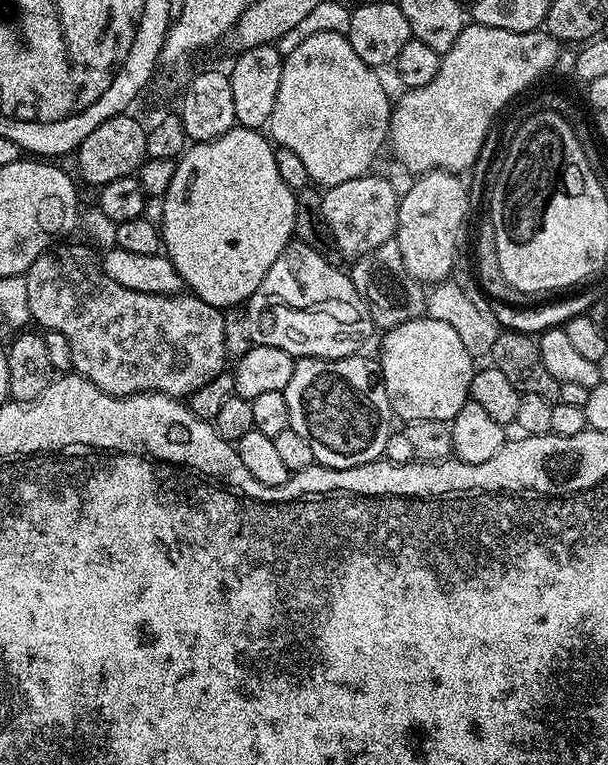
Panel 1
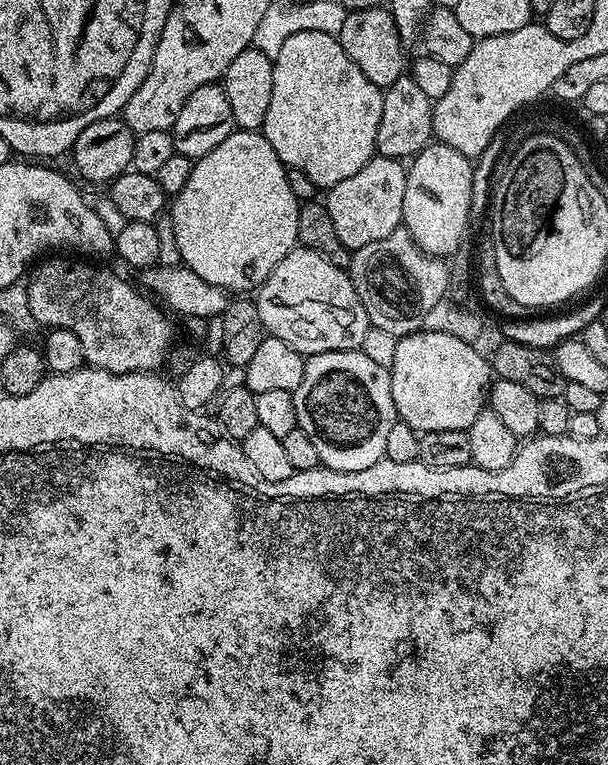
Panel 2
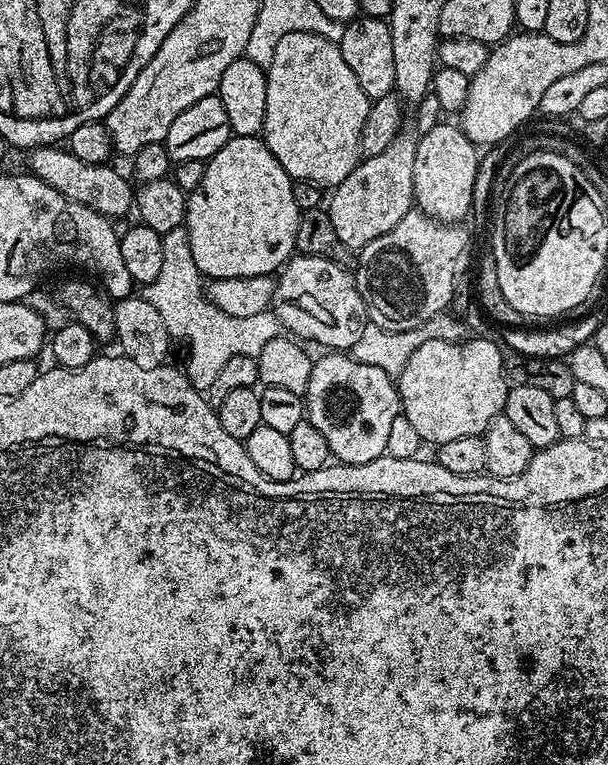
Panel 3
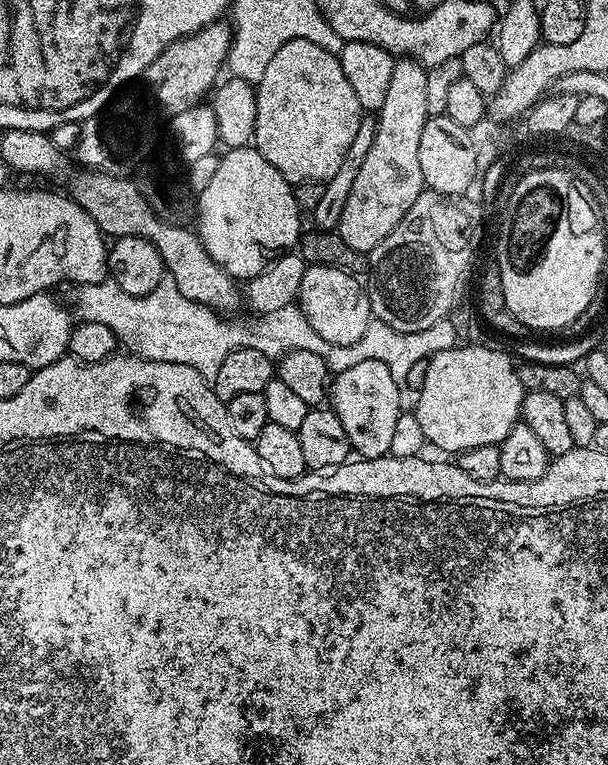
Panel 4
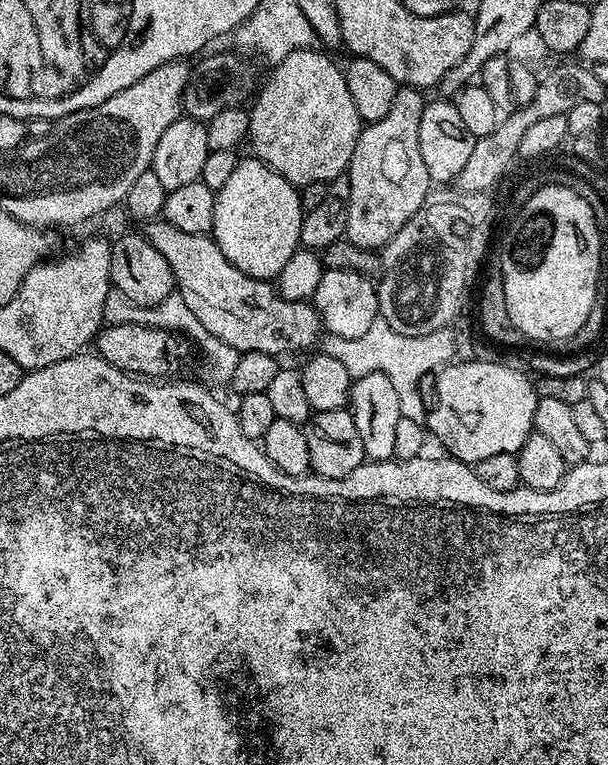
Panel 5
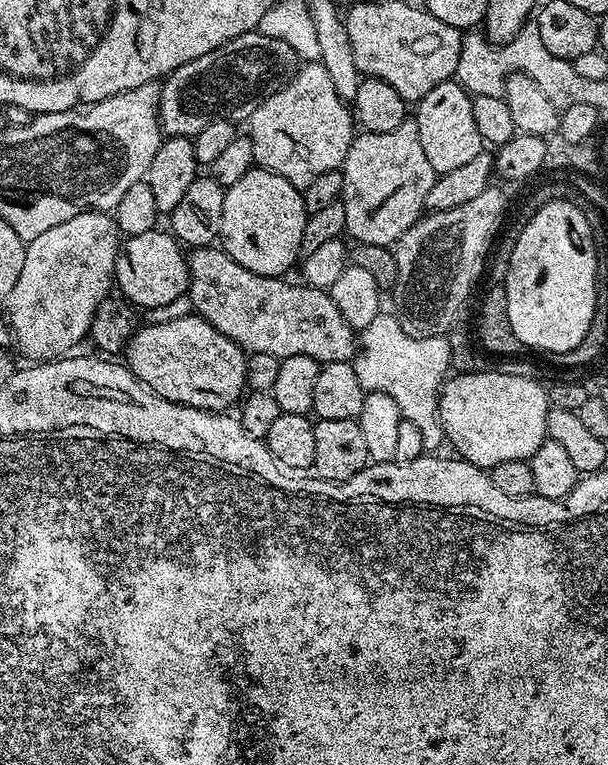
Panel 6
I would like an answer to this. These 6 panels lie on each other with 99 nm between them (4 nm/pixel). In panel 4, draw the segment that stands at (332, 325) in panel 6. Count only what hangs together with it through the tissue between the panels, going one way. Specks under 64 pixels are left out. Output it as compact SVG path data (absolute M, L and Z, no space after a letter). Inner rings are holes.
M80 170L72 180L70 195L90 218L100 227L105 237L137 236L146 238L162 254L167 273L174 278L177 288L190 300L210 307L219 314L232 314L242 308L242 288L202 246L199 235L191 227L184 224L174 224L164 219L157 212L149 197L138 190L135 179L122 176L111 176L95 170Z

